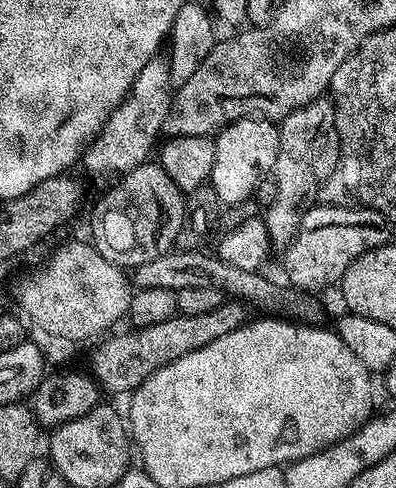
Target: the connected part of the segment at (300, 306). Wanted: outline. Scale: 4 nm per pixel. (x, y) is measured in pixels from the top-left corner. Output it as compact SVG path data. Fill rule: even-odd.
M202 249L180 250L157 256L157 260L149 260L145 264L134 267L133 282L139 288L169 288L178 292L186 286L197 288L217 288L228 299L241 302L252 311L263 316L275 316L298 322L300 326L323 326L326 323L327 310L323 307L322 297L305 290L286 288L279 290L275 282L270 282L263 272L233 268L233 264L225 264L214 253L203 254Z

